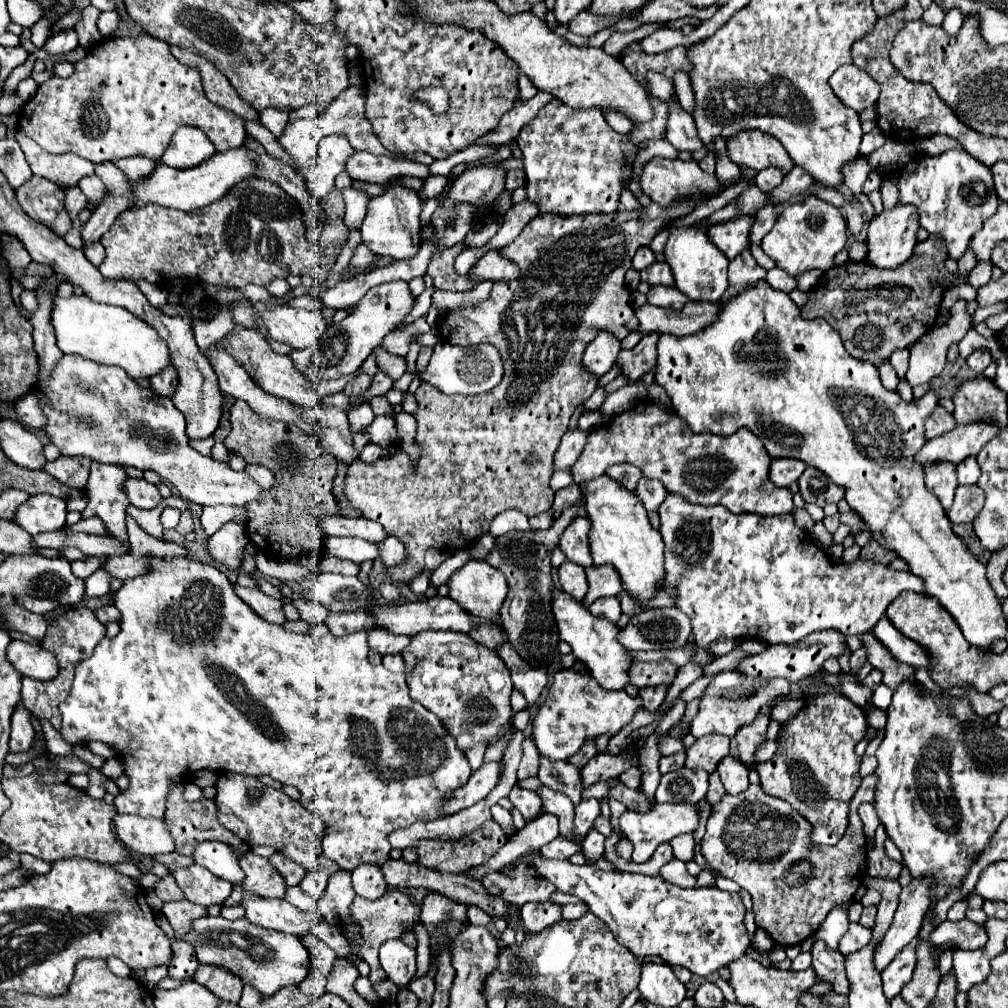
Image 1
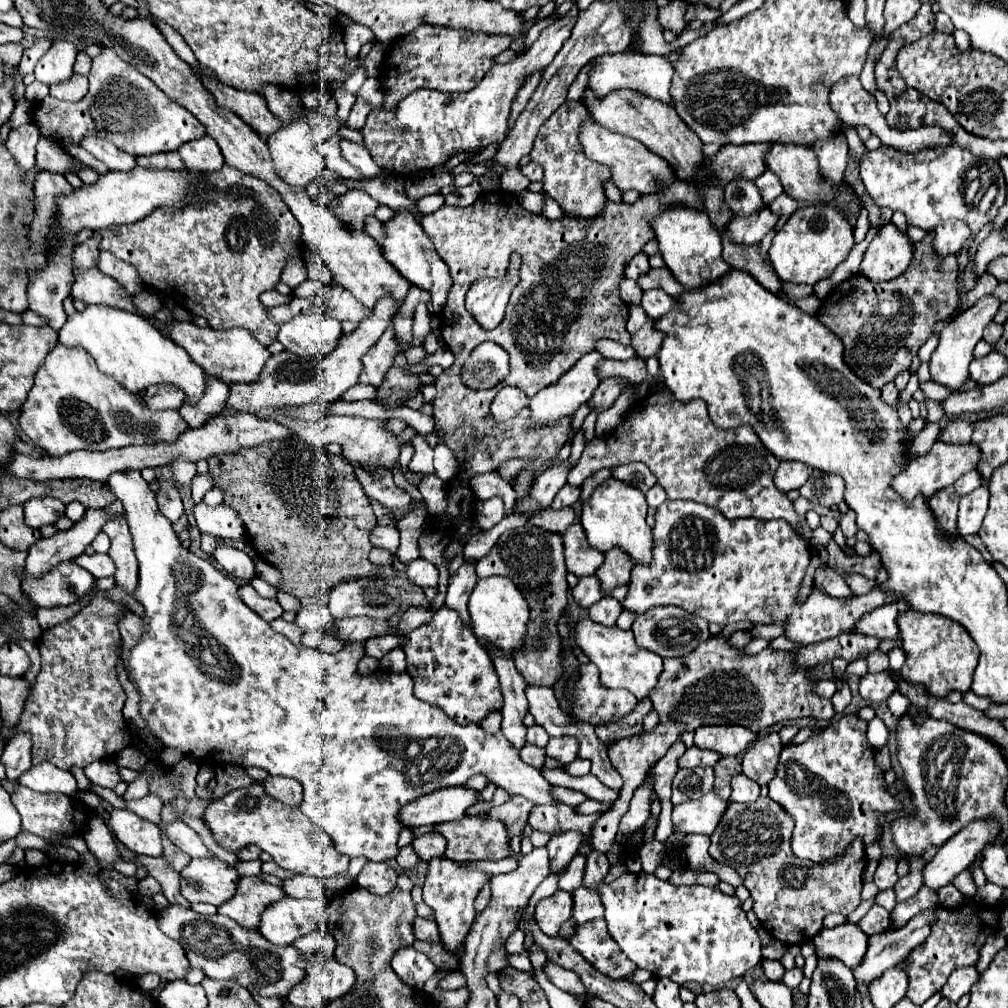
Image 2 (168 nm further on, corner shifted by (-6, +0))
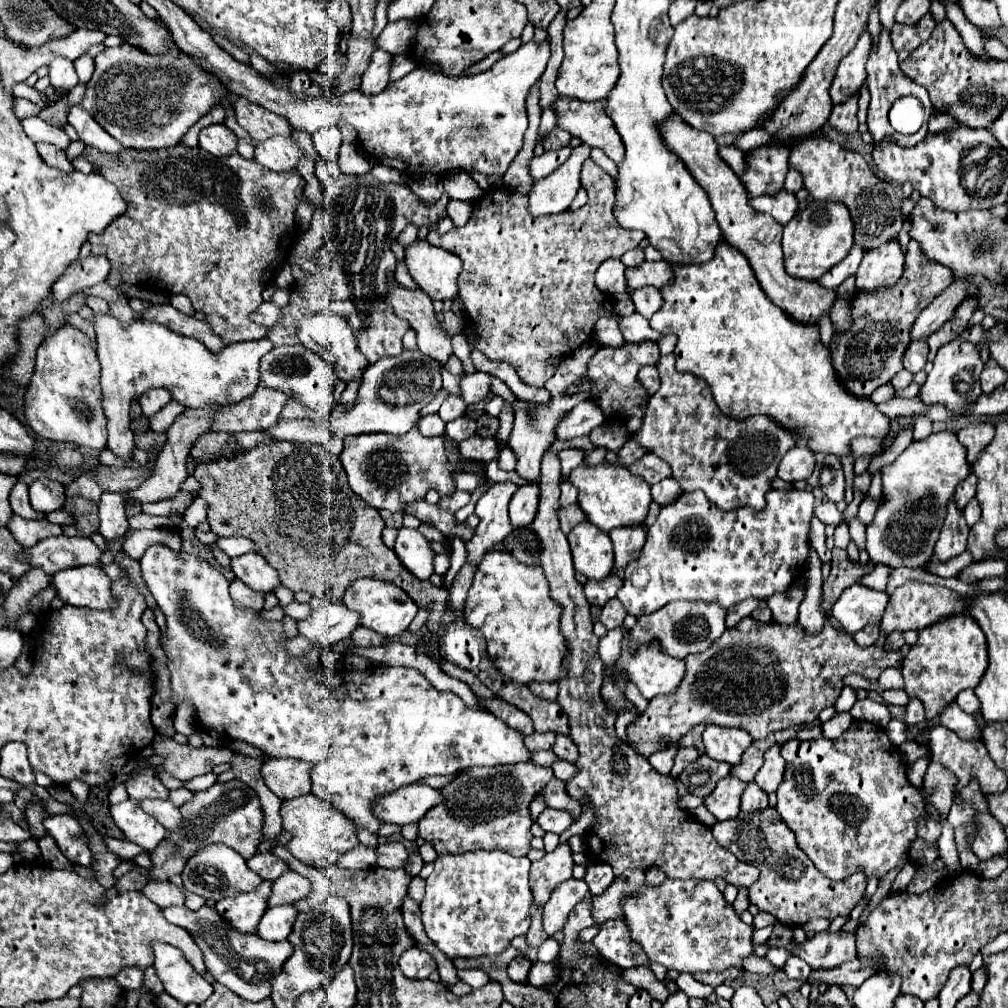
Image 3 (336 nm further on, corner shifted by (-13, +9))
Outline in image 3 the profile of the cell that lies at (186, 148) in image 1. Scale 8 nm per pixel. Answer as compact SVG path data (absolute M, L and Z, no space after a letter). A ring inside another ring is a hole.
M209 125L199 133L199 147L211 155L225 157L237 151L237 137L225 125Z

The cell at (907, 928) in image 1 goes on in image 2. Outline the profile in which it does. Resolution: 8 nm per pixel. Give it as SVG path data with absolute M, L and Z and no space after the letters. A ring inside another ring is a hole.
M978 820L968 824L966 830L958 832L958 836L950 838L950 844L944 844L936 856L924 866L922 878L924 886L940 892L944 886L952 884L954 878L964 872L974 856L984 850L984 846L1002 830L1000 824L994 820Z

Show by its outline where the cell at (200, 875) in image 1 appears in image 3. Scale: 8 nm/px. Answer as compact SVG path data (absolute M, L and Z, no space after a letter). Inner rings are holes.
M209 845L209 847L201 849L197 855L193 855L191 859L187 859L185 869L181 873L181 879L183 879L183 885L187 891L197 893L205 899L213 899L213 901L219 901L223 897L231 897L235 893L253 891L263 881L257 873L253 873L247 867L245 859L227 845Z

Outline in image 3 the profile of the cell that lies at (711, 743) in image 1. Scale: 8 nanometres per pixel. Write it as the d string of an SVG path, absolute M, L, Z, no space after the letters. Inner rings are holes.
M693 747L679 749L677 755L675 755L675 765L673 765L673 769L671 769L671 775L673 775L673 777L679 777L679 773L685 769L685 765L691 763L693 759L697 759L697 751L693 751Z

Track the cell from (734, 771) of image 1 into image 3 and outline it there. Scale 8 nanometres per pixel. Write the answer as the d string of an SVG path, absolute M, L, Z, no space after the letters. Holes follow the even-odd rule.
M751 781L749 787L745 789L743 801L741 801L741 811L749 811L749 813L759 813L763 809L767 809L767 795L761 795L761 789Z

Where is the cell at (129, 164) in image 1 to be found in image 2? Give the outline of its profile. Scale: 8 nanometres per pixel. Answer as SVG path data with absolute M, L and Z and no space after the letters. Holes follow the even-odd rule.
M88 136L88 140L82 142L82 148L86 152L90 152L92 156L96 156L100 162L104 162L110 170L132 170L132 168L138 166L134 156L118 150L108 140L100 140L100 138Z

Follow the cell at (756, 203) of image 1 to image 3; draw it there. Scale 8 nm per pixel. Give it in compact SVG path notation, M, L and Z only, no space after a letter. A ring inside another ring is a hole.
M733 145L729 147L719 147L719 157L735 171L741 173L741 169L745 169L745 153Z

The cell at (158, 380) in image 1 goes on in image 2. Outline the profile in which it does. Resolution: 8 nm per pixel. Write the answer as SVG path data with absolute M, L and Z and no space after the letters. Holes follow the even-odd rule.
M158 384L150 386L144 392L144 400L154 410L168 410L168 408L180 408L184 404L184 392L174 384Z

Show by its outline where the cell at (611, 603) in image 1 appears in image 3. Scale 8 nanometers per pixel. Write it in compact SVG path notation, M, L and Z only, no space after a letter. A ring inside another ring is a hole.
M611 599L611 601L603 607L603 611L601 611L601 623L603 623L607 629L621 627L625 615L627 615L627 611L625 611L623 603L621 603L619 599Z

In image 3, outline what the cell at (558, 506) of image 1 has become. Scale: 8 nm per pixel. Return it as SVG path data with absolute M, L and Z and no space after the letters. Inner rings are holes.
M563 481L561 483L561 499L559 501L561 501L561 507L567 507L567 505L577 503L577 489L571 483Z

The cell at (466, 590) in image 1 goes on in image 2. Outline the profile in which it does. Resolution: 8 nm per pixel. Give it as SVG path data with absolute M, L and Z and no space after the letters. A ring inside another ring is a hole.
M506 576L478 578L468 600L468 608L474 620L474 636L478 640L488 640L500 646L508 654L512 654L514 648L522 648L524 644L522 640L526 636L526 624L530 618L530 608L510 578Z

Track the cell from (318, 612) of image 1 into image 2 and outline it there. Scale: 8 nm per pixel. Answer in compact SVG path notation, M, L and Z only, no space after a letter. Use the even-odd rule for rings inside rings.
M304 602L296 616L296 624L302 628L302 632L324 630L328 620L332 620L330 610L326 606L320 606L318 602L310 602L310 604Z

